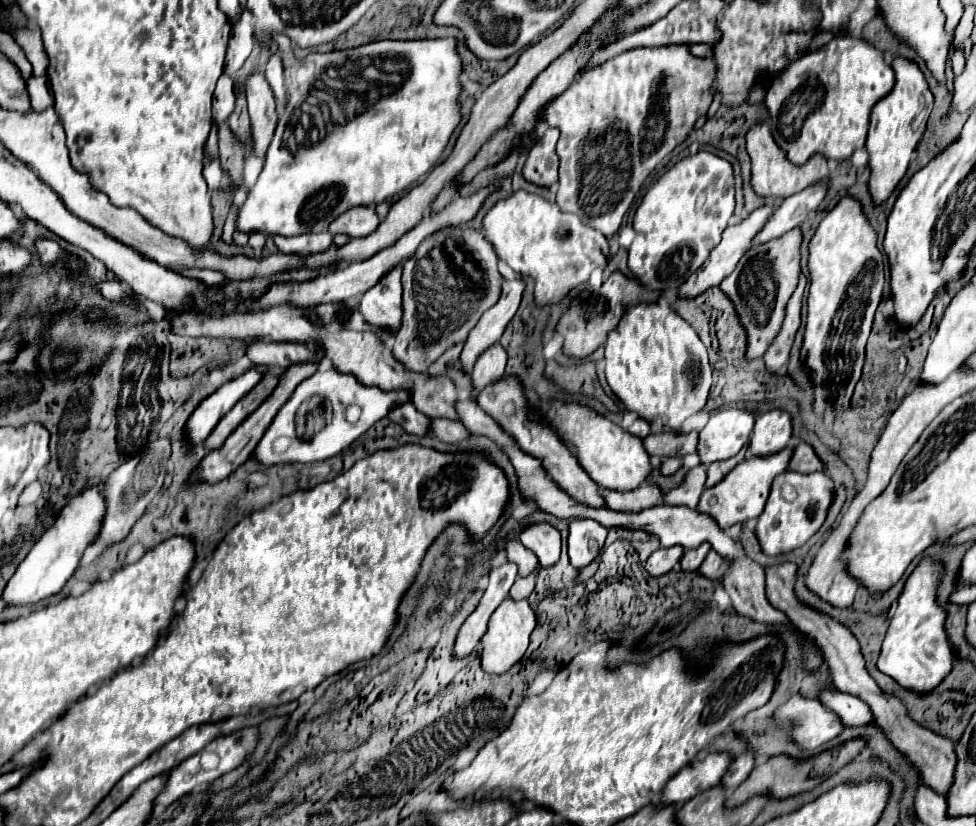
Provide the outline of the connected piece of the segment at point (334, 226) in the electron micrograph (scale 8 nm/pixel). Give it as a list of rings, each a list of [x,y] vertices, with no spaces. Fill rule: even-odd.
[[[354,206],[340,214],[330,226],[330,234],[348,234],[350,238],[360,238],[376,230],[380,218],[374,212],[374,206]]]

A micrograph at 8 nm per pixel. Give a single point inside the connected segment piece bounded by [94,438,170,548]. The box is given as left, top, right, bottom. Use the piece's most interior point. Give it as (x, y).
(129, 489)

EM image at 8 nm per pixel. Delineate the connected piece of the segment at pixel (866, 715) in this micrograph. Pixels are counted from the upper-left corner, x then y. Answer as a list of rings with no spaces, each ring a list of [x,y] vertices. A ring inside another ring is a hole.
[[[836,688],[834,690],[824,690],[822,692],[822,702],[834,710],[844,724],[848,726],[860,726],[866,722],[872,722],[872,712],[870,708],[860,700],[860,698],[852,698],[850,694],[842,694]]]

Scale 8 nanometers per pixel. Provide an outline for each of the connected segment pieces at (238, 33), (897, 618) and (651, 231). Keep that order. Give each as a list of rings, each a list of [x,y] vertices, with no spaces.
[[[244,10],[242,18],[238,24],[234,24],[232,28],[232,38],[228,42],[228,52],[226,52],[226,66],[224,72],[228,72],[230,76],[234,76],[242,64],[246,62],[246,58],[250,56],[252,48],[254,48],[254,40],[252,40],[252,24],[250,24],[252,16],[248,10]]]
[[[924,556],[916,570],[904,584],[904,590],[898,598],[896,612],[890,620],[890,628],[886,632],[882,654],[878,658],[878,668],[892,676],[902,688],[912,688],[916,692],[928,692],[944,680],[944,676],[952,668],[952,650],[946,634],[946,616],[948,612],[938,604],[936,592],[940,580],[944,576],[944,564],[940,560],[932,560]]]
[[[700,150],[694,156],[686,156],[676,162],[670,170],[666,170],[646,192],[640,206],[634,214],[634,230],[636,238],[628,248],[628,266],[638,278],[640,284],[650,286],[652,290],[666,290],[666,288],[680,288],[688,276],[702,266],[714,246],[718,246],[724,228],[728,226],[734,206],[736,206],[736,188],[734,188],[734,168],[728,160]]]

